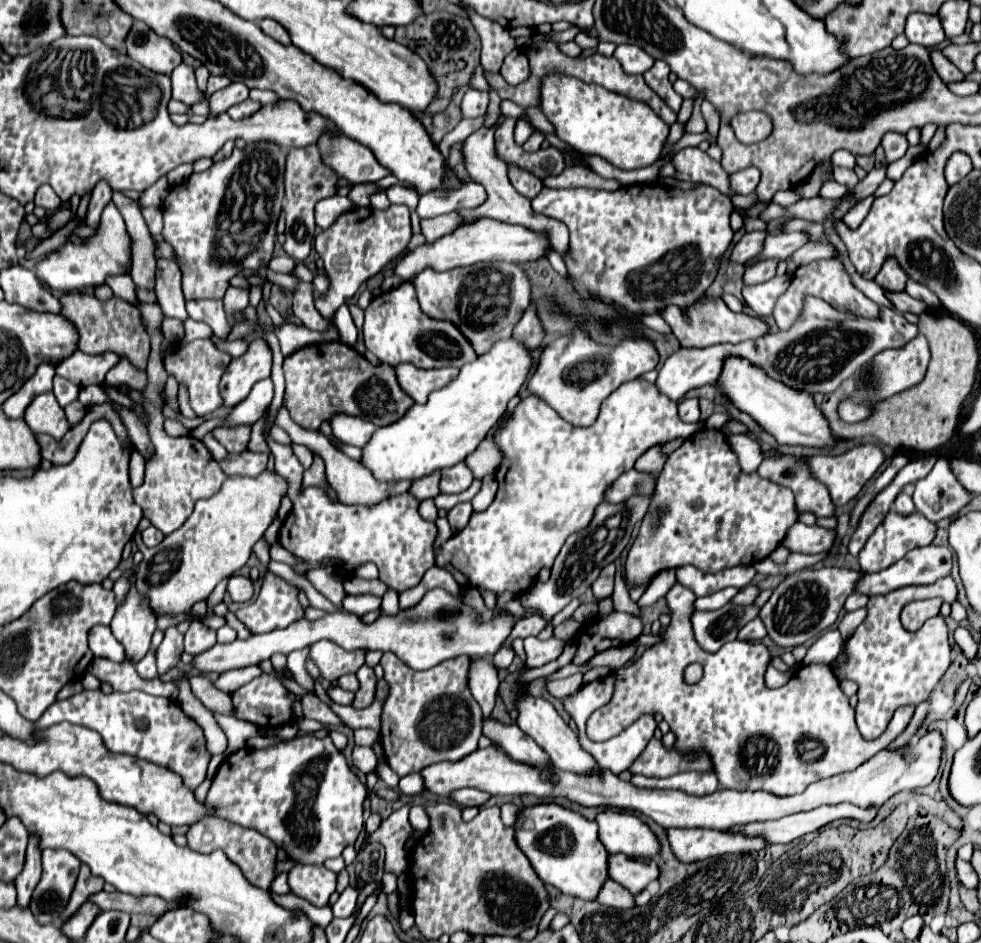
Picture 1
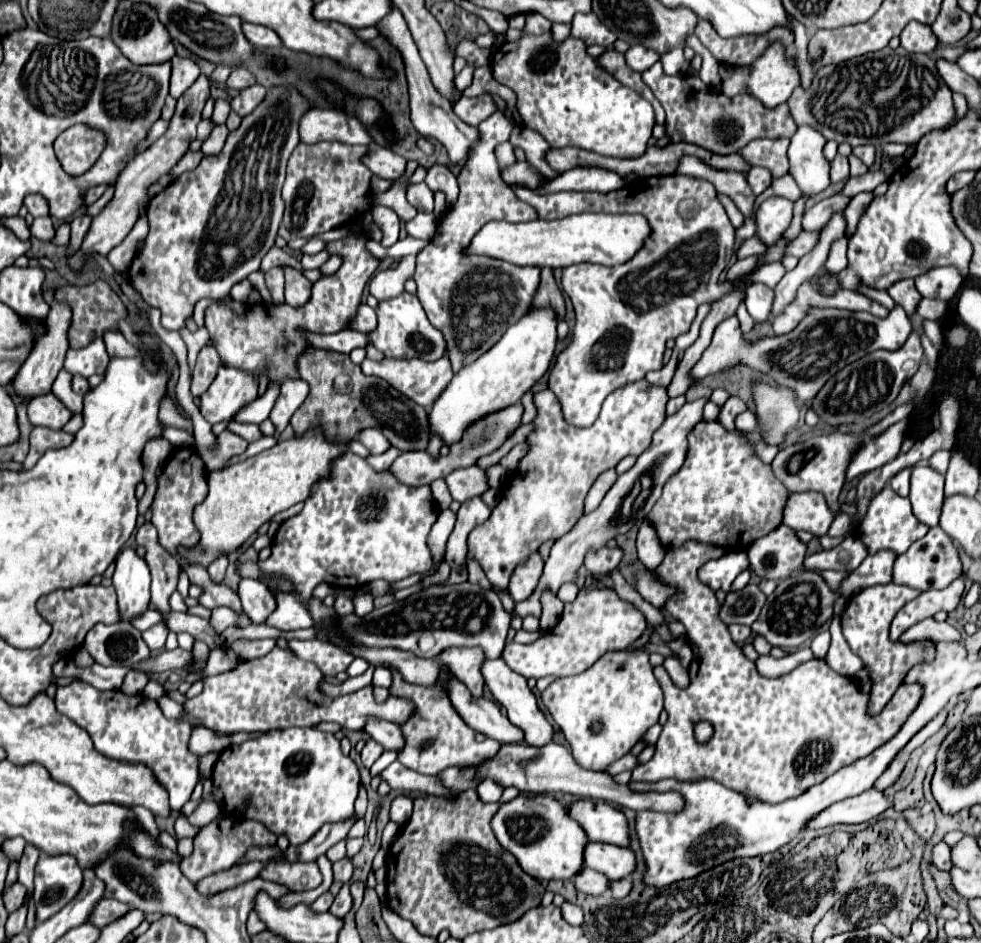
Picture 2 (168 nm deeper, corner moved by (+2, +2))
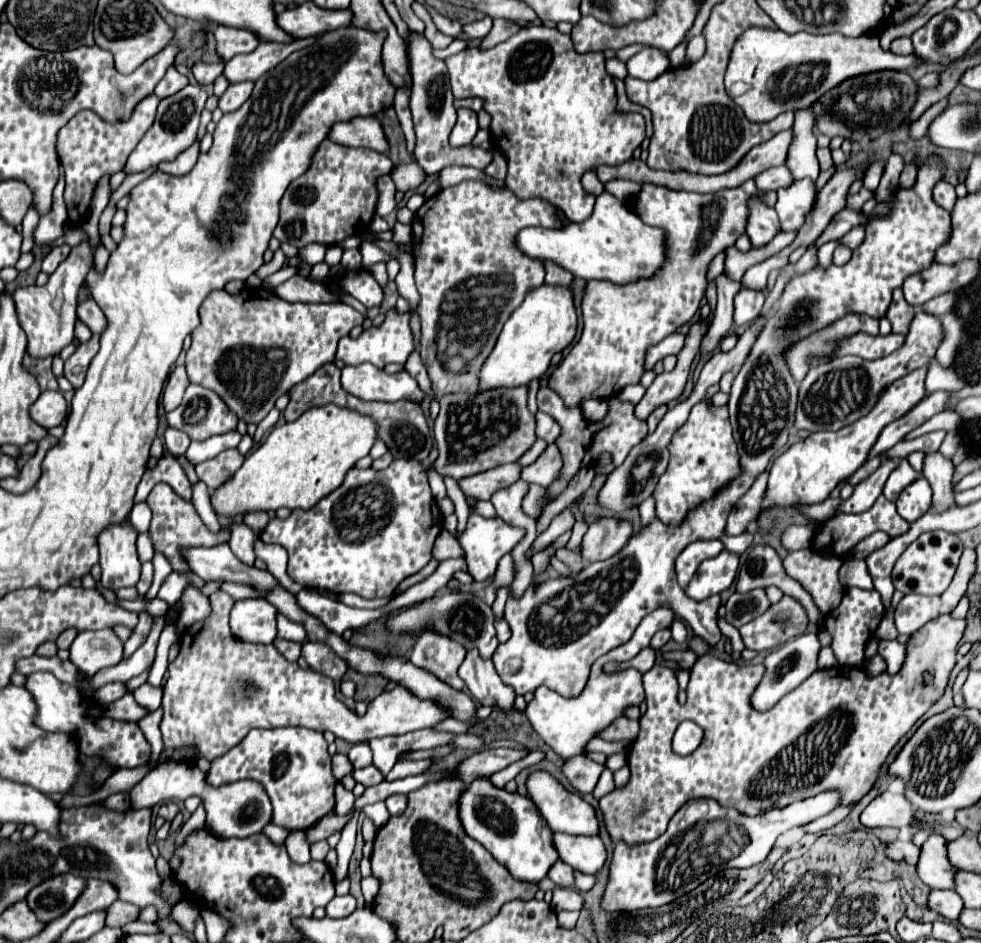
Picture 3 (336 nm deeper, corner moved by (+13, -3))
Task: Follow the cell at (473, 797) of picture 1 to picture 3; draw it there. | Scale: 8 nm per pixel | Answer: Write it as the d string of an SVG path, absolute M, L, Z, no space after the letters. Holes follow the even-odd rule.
M369 765L365 769L353 771L353 777L355 777L357 783L363 783L365 787L373 787L373 785L377 785L377 783L383 781L383 773L375 765Z

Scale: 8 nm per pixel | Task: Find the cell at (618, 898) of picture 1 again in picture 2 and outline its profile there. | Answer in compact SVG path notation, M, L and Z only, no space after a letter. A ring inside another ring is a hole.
M584 866L574 876L574 886L576 886L576 890L580 890L584 894L602 894L608 888L608 878L604 878L604 874L596 874L596 870Z

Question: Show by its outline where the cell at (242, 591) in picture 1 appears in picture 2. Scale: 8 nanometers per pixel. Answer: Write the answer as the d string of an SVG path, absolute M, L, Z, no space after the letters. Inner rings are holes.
M240 580L236 592L242 600L244 614L250 618L252 624L262 624L276 610L274 594L260 582Z

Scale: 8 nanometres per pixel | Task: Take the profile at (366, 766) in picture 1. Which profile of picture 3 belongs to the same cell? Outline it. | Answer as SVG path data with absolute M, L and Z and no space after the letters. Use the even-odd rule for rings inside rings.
M369 743L353 745L353 749L349 751L349 761L351 761L353 769L361 769L361 767L371 765L373 755L371 755L371 749L369 749Z

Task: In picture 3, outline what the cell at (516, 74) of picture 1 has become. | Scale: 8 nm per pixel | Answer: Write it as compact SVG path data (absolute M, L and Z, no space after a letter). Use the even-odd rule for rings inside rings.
M533 25L527 29L521 29L519 33L515 33L511 39L495 45L493 49L487 51L479 51L479 49L465 49L459 55L453 55L449 59L445 59L447 69L449 69L449 77L451 77L451 91L455 97L483 97L485 99L485 111L491 113L493 121L491 121L491 135L493 135L493 147L501 149L507 155L507 163L509 163L509 173L505 177L507 187L519 197L519 199L547 199L549 203L557 205L563 209L563 213L567 215L569 221L583 221L593 213L596 196L588 194L582 187L581 175L585 171L591 171L591 167L599 167L599 165L617 165L617 163L625 163L625 159L633 157L633 151L641 145L641 141L645 139L645 121L643 115L639 113L619 113L617 111L617 93L615 93L615 85L611 75L605 71L605 57L603 53L577 53L573 49L571 37L565 33L559 33L557 29L545 27L545 25Z

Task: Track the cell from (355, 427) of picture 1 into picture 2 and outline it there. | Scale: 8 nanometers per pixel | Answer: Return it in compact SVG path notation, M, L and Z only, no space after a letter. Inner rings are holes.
M366 428L358 432L358 440L370 450L370 454L382 454L390 448L390 442L378 428Z

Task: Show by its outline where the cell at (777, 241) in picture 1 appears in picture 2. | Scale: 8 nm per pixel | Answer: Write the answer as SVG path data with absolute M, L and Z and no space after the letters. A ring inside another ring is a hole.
M836 194L832 198L826 198L822 202L818 202L814 208L808 208L802 220L802 228L804 230L820 230L836 212L844 212L850 204L850 196L844 194Z

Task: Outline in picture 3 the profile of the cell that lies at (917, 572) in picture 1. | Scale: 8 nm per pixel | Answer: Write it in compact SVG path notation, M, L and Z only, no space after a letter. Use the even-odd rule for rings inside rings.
M929 531L919 535L901 555L901 559L897 559L895 567L893 567L893 585L897 591L901 591L903 595L909 593L921 593L921 595L941 595L957 569L959 557L963 553L963 545L957 539L957 535L947 533L947 531Z

